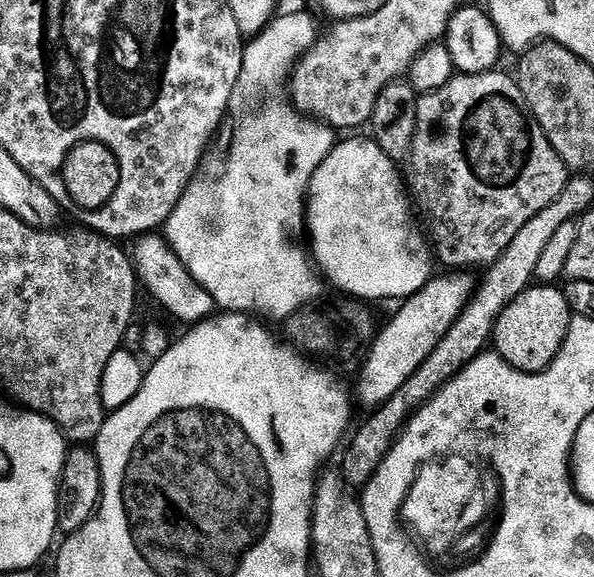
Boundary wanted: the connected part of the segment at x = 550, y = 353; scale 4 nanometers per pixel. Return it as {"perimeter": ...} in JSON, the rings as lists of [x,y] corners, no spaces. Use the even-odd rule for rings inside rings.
{"perimeter":[[[530,286],[499,316],[493,333],[494,351],[500,360],[509,362],[522,372],[544,372],[554,364],[557,354],[567,341],[573,313],[567,304],[566,295],[555,286]]]}

